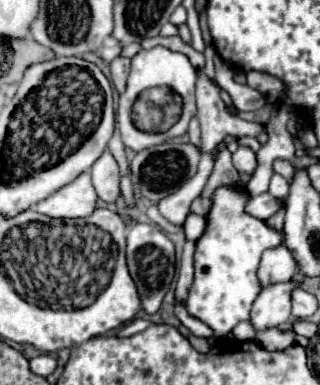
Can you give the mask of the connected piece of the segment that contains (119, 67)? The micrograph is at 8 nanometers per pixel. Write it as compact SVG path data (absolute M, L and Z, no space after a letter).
M117 57L109 65L111 83L115 85L117 93L125 91L125 83L127 83L127 75L129 75L129 65L131 65L131 59L125 59L125 57Z

